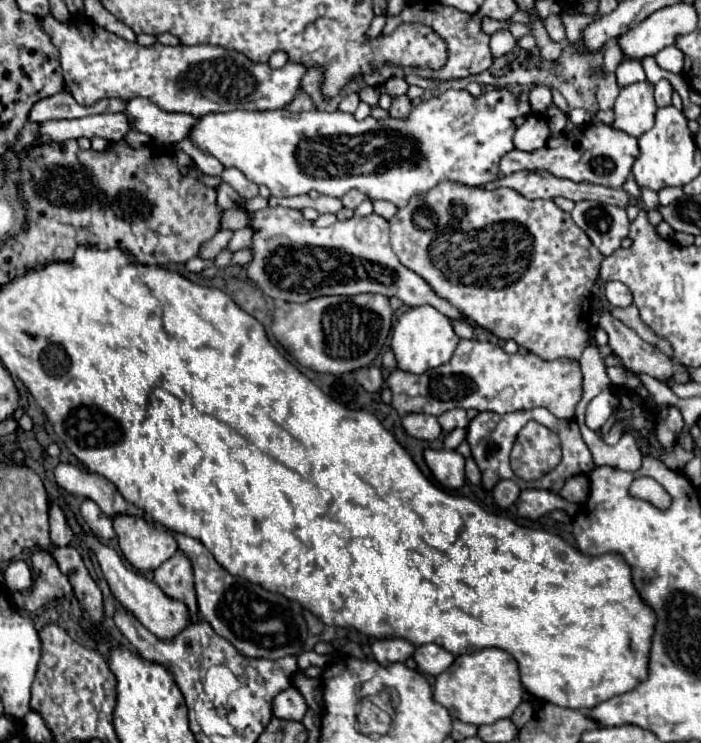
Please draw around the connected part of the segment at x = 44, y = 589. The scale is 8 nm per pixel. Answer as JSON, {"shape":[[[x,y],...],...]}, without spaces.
{"shape":[[[40,550],[32,554],[32,574],[34,574],[32,592],[28,594],[28,598],[18,598],[16,602],[18,608],[24,612],[36,612],[48,600],[56,600],[72,592],[68,578],[60,572],[50,552]]]}

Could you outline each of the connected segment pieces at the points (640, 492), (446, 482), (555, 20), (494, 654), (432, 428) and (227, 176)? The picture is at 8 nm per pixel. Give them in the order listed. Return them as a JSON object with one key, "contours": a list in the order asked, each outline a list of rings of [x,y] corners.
{"contours":[[[[648,476],[636,478],[630,486],[630,494],[646,500],[658,508],[658,482],[654,478],[648,478]]],[[[424,450],[424,460],[434,478],[446,488],[462,488],[464,484],[464,458],[456,450]]],[[[556,14],[556,16],[548,16],[548,18],[544,20],[544,24],[546,24],[548,36],[550,36],[554,42],[564,42],[566,34],[564,34],[564,26],[562,26],[558,14]]],[[[484,648],[472,654],[458,656],[454,664],[436,678],[434,700],[442,704],[452,718],[482,726],[510,718],[524,698],[524,688],[518,676],[516,660],[500,648]]],[[[406,414],[402,418],[402,426],[406,428],[410,436],[420,438],[420,440],[436,440],[442,432],[438,418],[426,416],[426,414]]],[[[226,168],[220,178],[222,178],[222,182],[230,184],[242,198],[254,198],[254,196],[258,194],[258,186],[256,186],[254,182],[250,182],[250,180],[248,180],[240,170],[236,170],[236,168]]]]}

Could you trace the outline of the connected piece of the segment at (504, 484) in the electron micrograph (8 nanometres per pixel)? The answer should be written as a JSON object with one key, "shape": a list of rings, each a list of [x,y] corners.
{"shape":[[[500,480],[492,488],[492,496],[494,496],[494,500],[496,500],[496,504],[500,508],[512,506],[518,500],[518,494],[520,494],[520,488],[518,488],[518,484],[514,480]]]}

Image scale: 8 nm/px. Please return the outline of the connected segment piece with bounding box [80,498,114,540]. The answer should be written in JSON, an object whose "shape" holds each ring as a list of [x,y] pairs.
{"shape":[[[88,498],[82,500],[82,506],[80,506],[80,514],[82,518],[86,520],[86,524],[90,526],[90,530],[100,536],[102,540],[110,540],[114,538],[114,528],[112,528],[112,520]]]}

